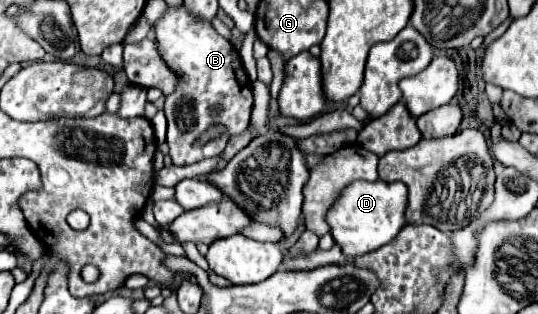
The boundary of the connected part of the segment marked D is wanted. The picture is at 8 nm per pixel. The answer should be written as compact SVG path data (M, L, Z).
M358 180L346 188L346 194L338 198L328 214L328 224L334 240L342 246L348 258L368 254L380 246L392 242L398 232L406 226L406 206L408 206L408 188L402 182L366 182Z

